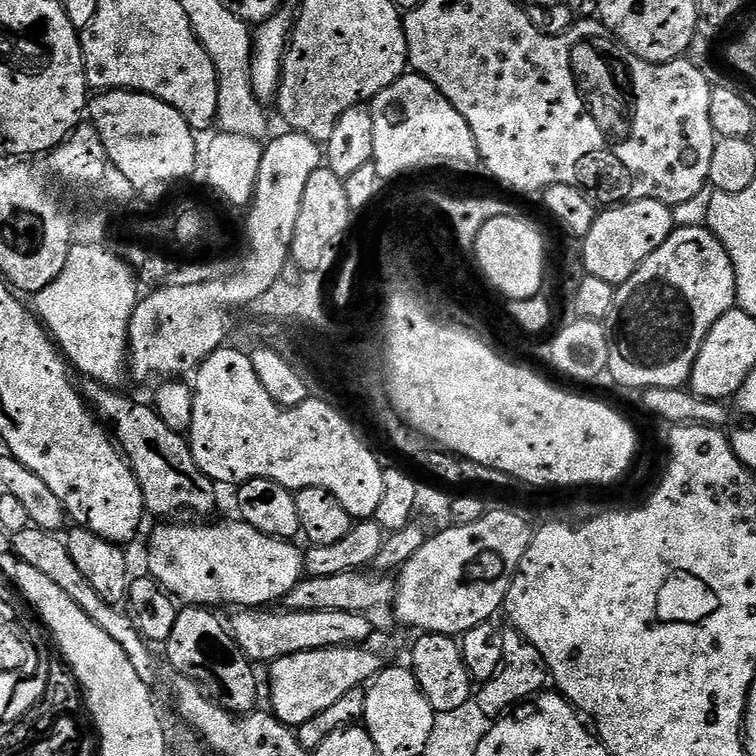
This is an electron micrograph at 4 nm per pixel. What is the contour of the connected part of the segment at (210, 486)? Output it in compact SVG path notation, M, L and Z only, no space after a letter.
M95 382L85 383L82 395L101 421L116 423L114 436L125 460L138 478L145 509L156 518L176 518L179 512L197 512L197 517L208 518L216 508L217 485L194 462L191 443L181 433L170 430L160 420L155 407L139 404L119 391Z

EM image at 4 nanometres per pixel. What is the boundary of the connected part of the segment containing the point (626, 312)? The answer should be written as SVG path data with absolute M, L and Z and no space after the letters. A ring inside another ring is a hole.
M700 226L700 228L673 227L672 233L666 238L666 242L662 242L662 246L658 246L658 250L654 250L654 254L650 254L650 258L646 258L646 262L642 262L642 266L638 266L638 270L634 270L634 274L630 274L630 278L625 284L616 288L612 313L608 315L606 321L606 327L610 333L607 375L613 376L624 388L640 388L639 390L684 388L691 381L692 367L698 358L698 350L702 350L702 342L706 338L706 334L710 334L714 322L718 322L718 318L722 318L722 314L726 314L735 307L736 279L734 278L734 266L730 262L730 254L726 254L726 246L722 246L722 242L718 242L716 235L707 226Z

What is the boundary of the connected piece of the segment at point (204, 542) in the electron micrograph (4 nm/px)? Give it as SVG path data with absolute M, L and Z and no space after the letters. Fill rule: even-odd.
M239 518L233 520L224 520L221 524L208 524L212 522L196 522L200 524L176 524L180 522L160 522L156 529L148 536L148 568L147 575L153 580L157 580L165 592L177 601L183 602L188 606L199 606L201 608L210 608L213 610L221 610L220 608L228 607L228 610L260 610L265 606L272 606L275 600L283 601L289 594L290 590L294 590L294 586L305 575L304 557L301 549L295 548L292 540L279 540L277 536L267 536L258 530L254 530L254 526L244 523Z

